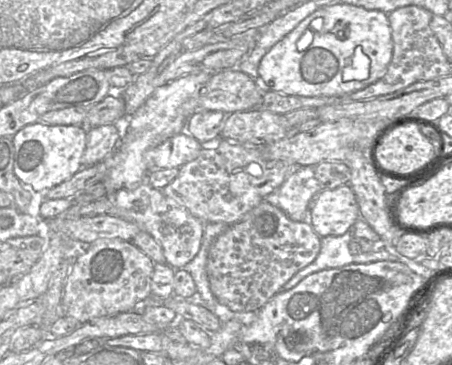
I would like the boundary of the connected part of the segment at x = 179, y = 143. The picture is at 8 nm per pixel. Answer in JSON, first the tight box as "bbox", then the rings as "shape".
{"bbox":[144,132,202,170],"shape":[[[187,132],[177,134],[144,153],[144,162],[150,170],[180,168],[197,158],[202,145]]]}

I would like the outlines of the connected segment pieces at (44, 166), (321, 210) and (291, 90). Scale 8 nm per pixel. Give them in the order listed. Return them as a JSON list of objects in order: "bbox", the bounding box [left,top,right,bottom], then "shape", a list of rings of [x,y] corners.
[{"bbox":[13,123,88,193],"shape":[[[34,123],[13,137],[14,173],[36,192],[42,193],[69,180],[82,168],[82,156],[87,144],[88,128],[73,125]]]},{"bbox":[310,184,359,236],"shape":[[[349,184],[322,189],[310,207],[310,224],[320,236],[341,236],[359,218],[355,194]]]},{"bbox":[259,3,392,97],"shape":[[[335,3],[306,17],[263,56],[259,82],[269,91],[288,96],[340,97],[382,78],[392,52],[387,13]]]}]

